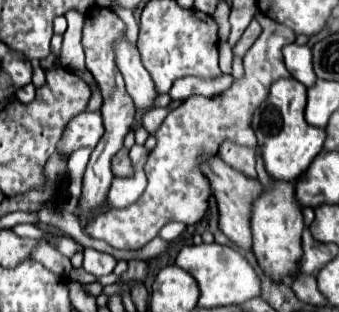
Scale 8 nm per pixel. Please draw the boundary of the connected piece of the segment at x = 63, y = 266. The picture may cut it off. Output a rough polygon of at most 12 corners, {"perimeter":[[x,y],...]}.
{"perimeter":[[38,246],[34,260],[68,278],[72,264],[48,246]]}

